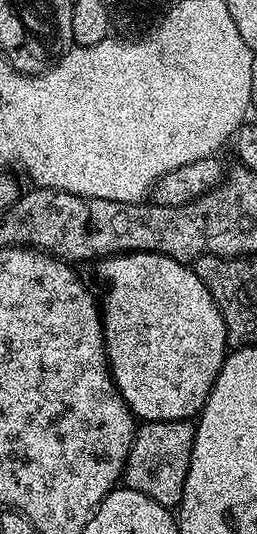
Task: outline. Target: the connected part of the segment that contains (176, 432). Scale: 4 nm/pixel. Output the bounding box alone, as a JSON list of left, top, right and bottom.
[122,420,195,509]

